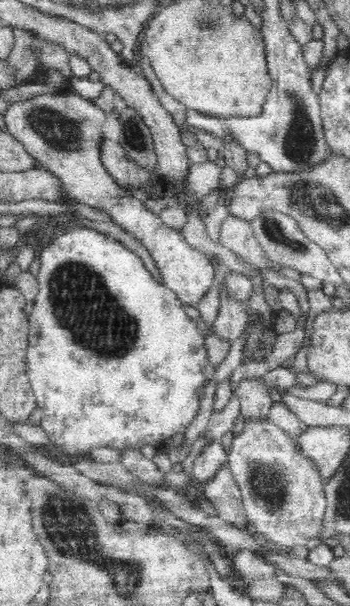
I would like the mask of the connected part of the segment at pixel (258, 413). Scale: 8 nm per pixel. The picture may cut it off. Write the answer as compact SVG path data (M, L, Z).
M262 378L246 379L236 389L240 401L240 414L243 416L244 425L255 422L267 422L272 401L269 398L270 390Z

